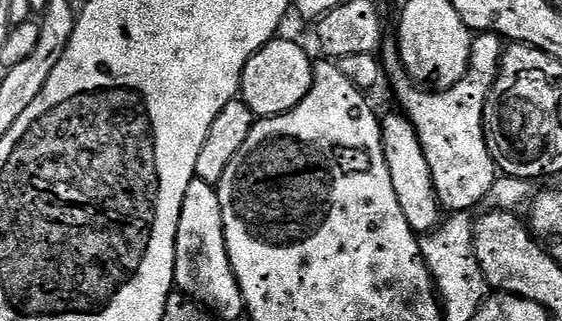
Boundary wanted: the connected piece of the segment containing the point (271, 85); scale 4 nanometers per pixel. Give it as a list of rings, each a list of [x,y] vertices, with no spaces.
[[[277,37],[258,53],[254,53],[250,61],[246,61],[246,69],[240,78],[239,94],[253,115],[281,115],[294,109],[294,105],[298,105],[302,97],[306,97],[312,84],[313,66],[314,59],[311,59],[294,40]]]

